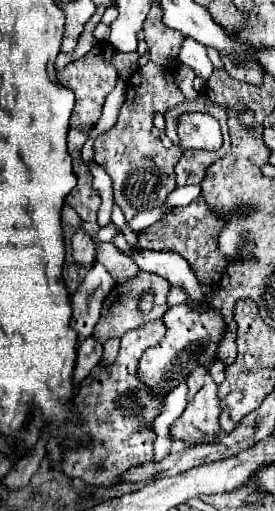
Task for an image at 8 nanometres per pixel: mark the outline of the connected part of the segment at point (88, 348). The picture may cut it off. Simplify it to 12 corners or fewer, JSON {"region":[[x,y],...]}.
{"region":[[93,336],[85,338],[77,350],[73,374],[75,386],[101,360],[103,344]]}

